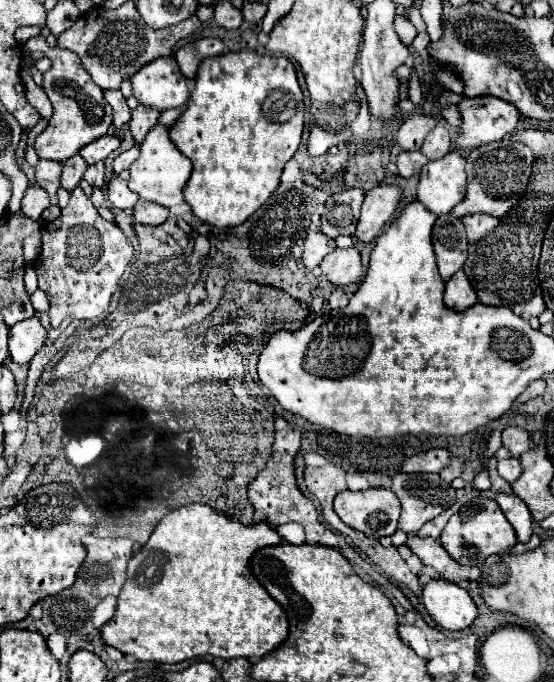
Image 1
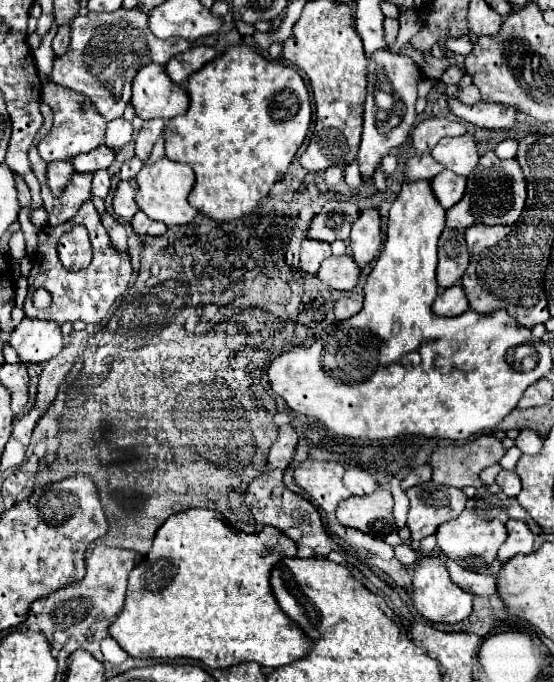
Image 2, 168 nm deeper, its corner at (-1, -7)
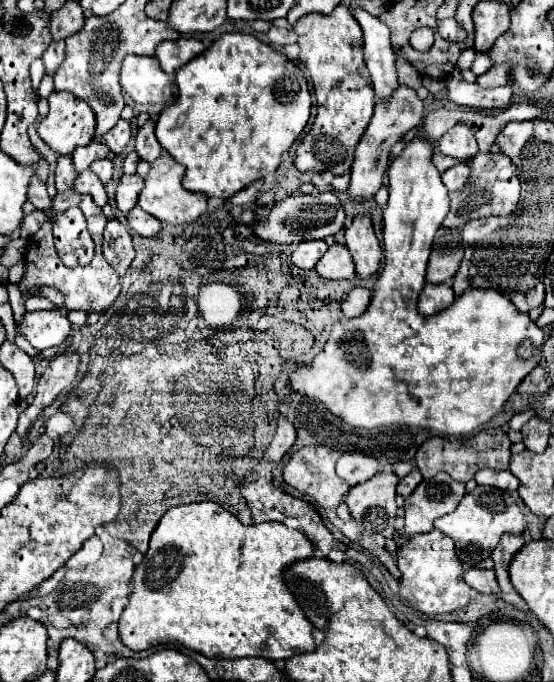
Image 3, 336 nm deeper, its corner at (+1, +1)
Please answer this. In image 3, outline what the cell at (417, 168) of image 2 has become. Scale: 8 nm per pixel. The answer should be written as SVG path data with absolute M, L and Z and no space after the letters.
M435 151L435 153L433 153L433 165L437 167L437 171L439 171L439 173L443 173L443 171L447 171L449 167L457 165L457 159L447 157L447 155L443 155L441 151Z

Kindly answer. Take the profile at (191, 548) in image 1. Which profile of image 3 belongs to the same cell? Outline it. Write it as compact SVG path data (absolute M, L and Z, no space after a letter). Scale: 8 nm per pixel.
M203 501L203 503L189 503L189 505L179 505L169 509L157 529L151 535L151 543L149 543L149 551L143 555L141 565L135 567L133 573L133 591L129 595L129 603L121 613L119 619L119 637L123 641L125 647L133 649L133 651L143 651L143 649L151 649L158 645L166 645L170 643L179 643L191 651L197 651L205 657L211 659L239 659L239 657L263 657L269 661L277 661L277 659L289 659L291 655L297 653L307 653L311 649L315 649L315 639L313 639L313 625L305 619L303 611L299 609L299 605L295 603L293 595L289 593L289 589L283 583L283 569L299 559L307 559L313 555L313 545L311 541L295 529L285 527L283 523L263 523L263 525L243 525L235 515L231 515L229 511L225 511L221 505L211 503L211 501Z

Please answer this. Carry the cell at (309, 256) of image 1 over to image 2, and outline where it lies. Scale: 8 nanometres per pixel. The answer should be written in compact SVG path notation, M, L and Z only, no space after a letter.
M305 239L301 243L301 253L299 253L299 267L301 271L309 273L309 275L317 275L319 271L319 263L323 263L323 259L327 259L331 255L331 245L329 243L319 243L313 239Z

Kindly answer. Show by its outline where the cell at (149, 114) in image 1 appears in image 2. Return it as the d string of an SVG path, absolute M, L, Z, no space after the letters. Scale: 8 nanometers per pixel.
M149 119L143 123L137 139L135 139L135 155L139 159L147 159L155 141L159 139L159 135L163 133L163 127L165 127L165 121L163 119Z

